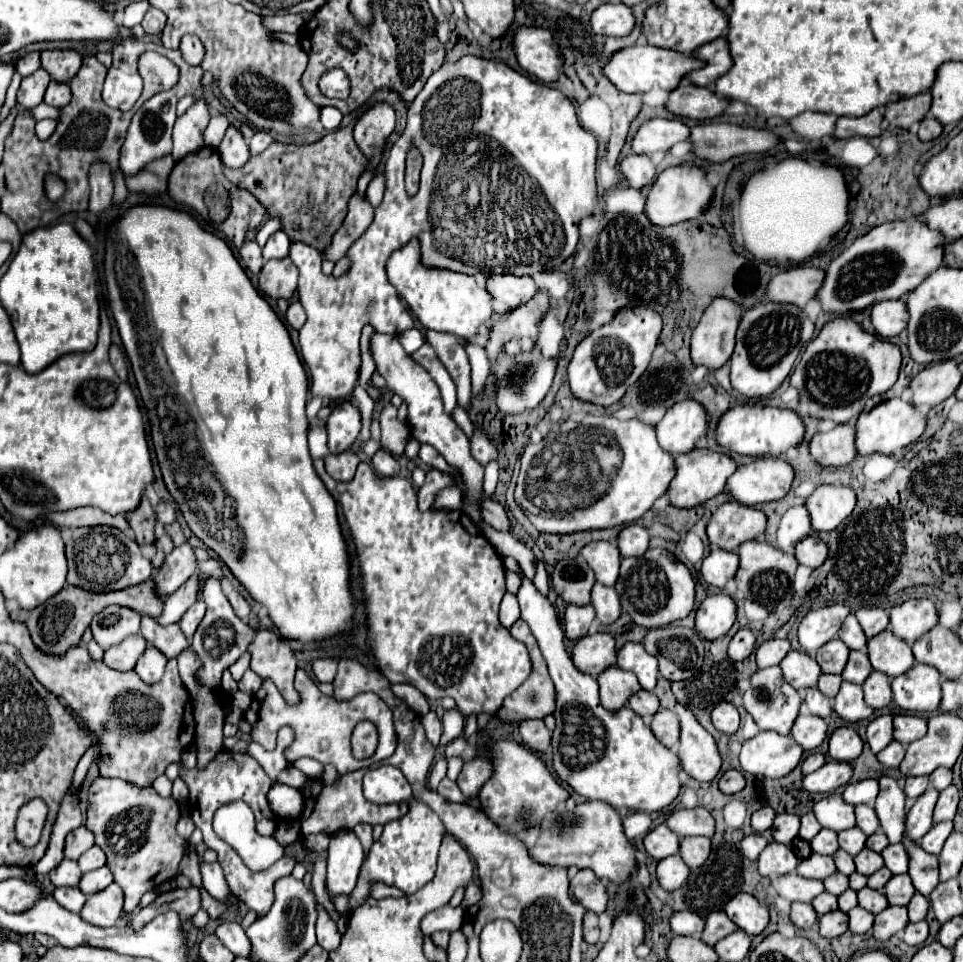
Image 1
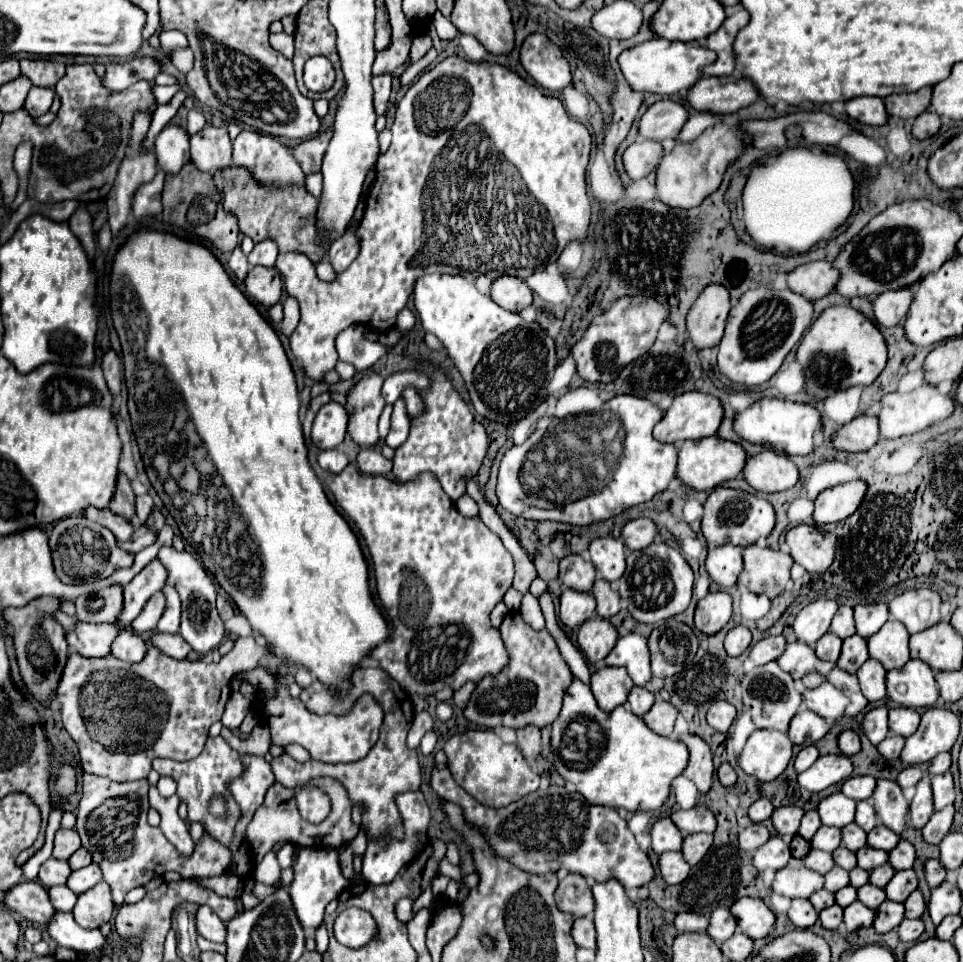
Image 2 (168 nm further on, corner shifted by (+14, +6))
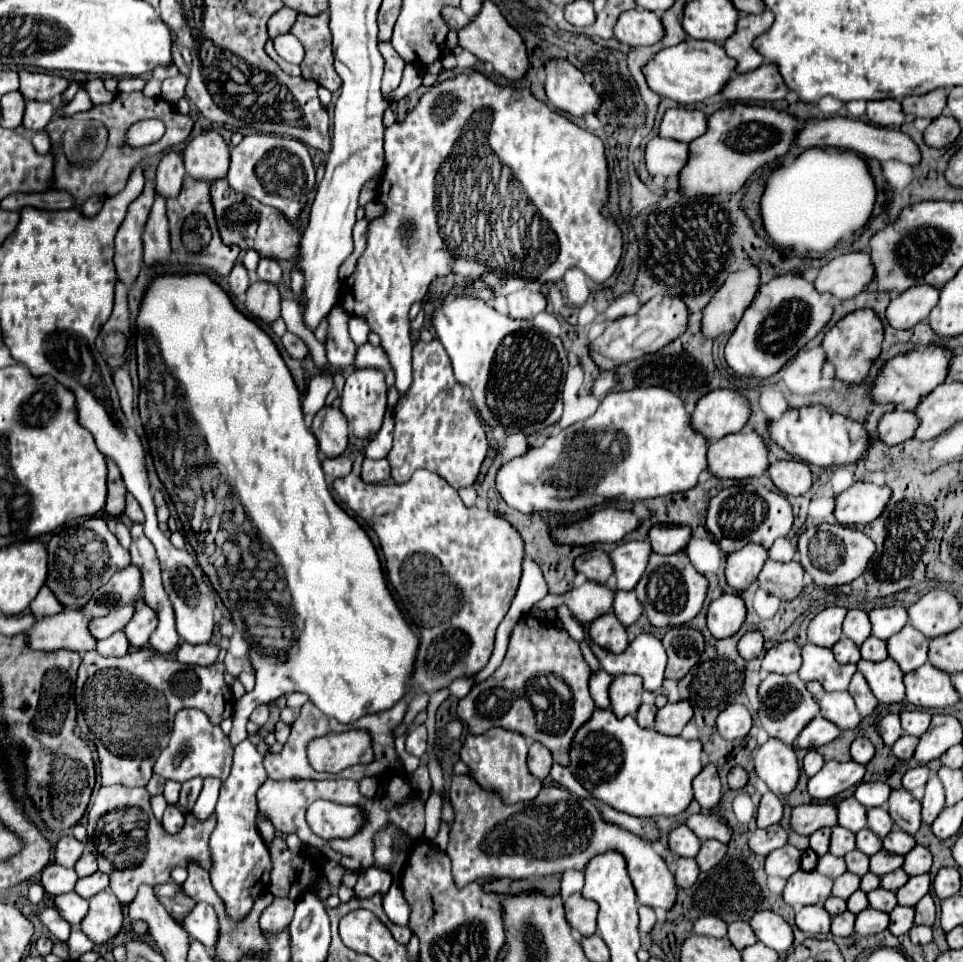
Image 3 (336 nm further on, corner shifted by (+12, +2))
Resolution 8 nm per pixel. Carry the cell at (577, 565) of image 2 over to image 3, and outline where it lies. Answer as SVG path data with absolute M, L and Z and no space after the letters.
M590 550L574 562L574 570L582 572L592 582L606 584L608 576L612 574L612 564L610 564L610 558L606 552Z

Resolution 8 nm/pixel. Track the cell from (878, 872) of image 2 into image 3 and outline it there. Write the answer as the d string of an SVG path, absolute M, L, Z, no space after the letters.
M898 868L898 870L894 870L894 872L890 872L890 874L884 874L884 876L880 878L880 888L896 892L896 890L898 890L900 886L904 886L906 882L908 882L908 874L906 874L902 868Z

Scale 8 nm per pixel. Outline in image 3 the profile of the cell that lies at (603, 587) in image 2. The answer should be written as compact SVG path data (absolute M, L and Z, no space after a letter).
M616 590L616 592L614 592L612 612L616 614L616 618L618 618L624 626L630 626L630 624L634 624L634 622L640 618L642 606L638 604L638 598L634 596L634 592Z

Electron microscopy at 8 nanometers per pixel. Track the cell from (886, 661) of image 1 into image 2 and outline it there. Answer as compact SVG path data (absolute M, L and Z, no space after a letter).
M888 620L880 632L868 638L870 658L880 660L886 670L894 670L904 666L910 660L908 648L908 630L898 620Z

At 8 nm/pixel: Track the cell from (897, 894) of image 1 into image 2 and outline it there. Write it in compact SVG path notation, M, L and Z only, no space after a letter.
M900 870L900 872L894 874L894 878L890 880L888 888L884 888L884 890L886 890L888 900L904 902L916 888L918 888L916 872L914 870Z

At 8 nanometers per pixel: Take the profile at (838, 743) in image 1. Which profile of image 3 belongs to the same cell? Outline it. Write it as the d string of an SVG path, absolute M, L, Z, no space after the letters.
M856 738L856 740L852 742L850 752L852 752L852 760L856 760L856 762L860 762L860 764L866 764L866 762L870 762L872 756L874 756L874 746L870 744L868 738Z

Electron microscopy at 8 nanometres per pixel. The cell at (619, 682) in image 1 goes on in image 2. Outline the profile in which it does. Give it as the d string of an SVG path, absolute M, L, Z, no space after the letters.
M604 666L592 674L590 688L598 700L598 706L604 712L612 712L616 706L626 702L628 692L634 688L634 684L624 668Z

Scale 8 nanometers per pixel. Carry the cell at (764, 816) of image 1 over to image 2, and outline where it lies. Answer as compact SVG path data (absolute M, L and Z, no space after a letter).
M760 798L760 800L756 800L752 806L750 806L750 820L752 822L764 822L766 818L770 818L772 816L772 812L774 812L774 806L772 806L772 802L768 800L768 798Z

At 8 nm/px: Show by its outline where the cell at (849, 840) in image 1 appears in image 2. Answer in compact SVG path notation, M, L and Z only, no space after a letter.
M848 824L842 828L842 844L852 850L852 852L858 852L862 846L866 846L866 832L858 826L858 824Z

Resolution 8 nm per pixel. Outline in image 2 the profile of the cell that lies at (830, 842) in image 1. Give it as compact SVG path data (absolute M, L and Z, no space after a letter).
M822 826L816 836L810 840L812 848L824 850L824 852L834 852L842 844L842 830L832 828L832 826Z

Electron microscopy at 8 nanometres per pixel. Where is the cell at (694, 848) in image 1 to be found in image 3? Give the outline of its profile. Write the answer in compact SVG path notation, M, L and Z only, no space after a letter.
M704 840L696 854L696 862L698 862L700 870L706 872L706 870L714 868L722 860L724 854L726 854L726 844L722 844L718 840Z

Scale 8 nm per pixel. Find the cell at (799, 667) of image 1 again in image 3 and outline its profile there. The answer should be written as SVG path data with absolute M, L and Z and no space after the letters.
M814 644L802 646L802 666L798 676L804 682L818 680L824 690L846 690L850 676L856 672L856 664L838 664L832 650Z

